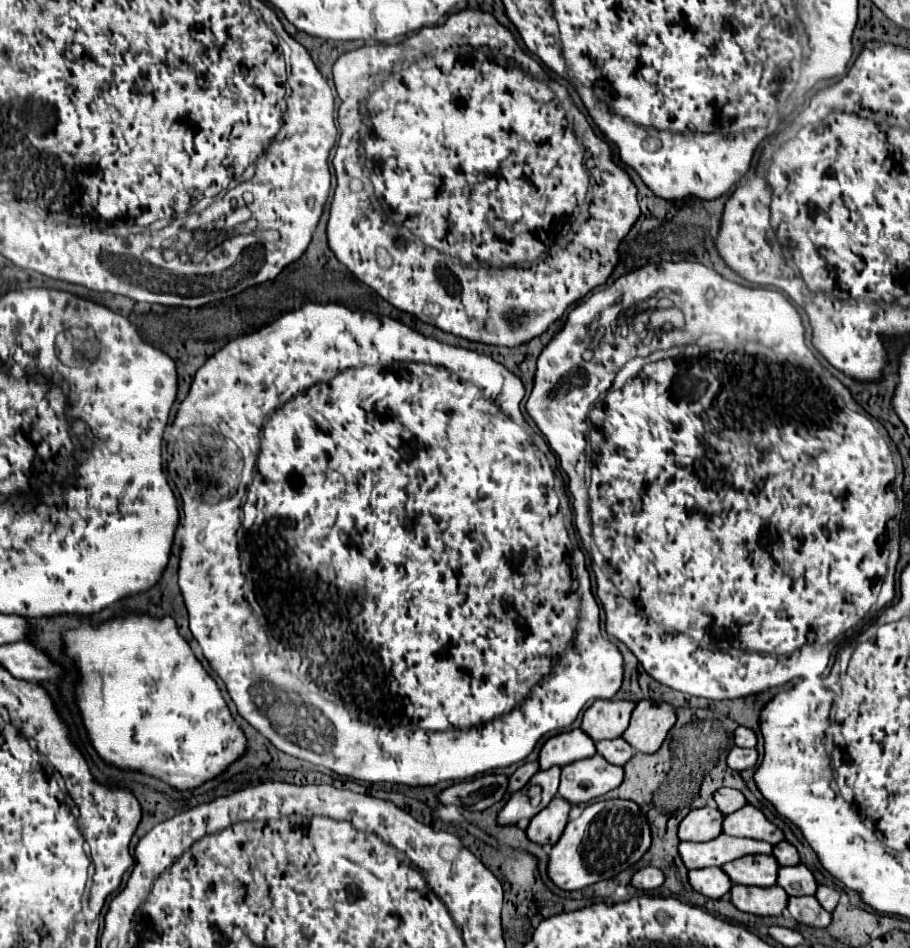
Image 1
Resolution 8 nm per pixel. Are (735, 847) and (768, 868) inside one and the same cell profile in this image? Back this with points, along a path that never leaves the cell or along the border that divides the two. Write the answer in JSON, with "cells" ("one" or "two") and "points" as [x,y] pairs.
{"cells":"two","points":[[722,868],[722,865],[725,865],[730,861],[740,859],[740,857],[745,857],[746,855],[771,854]]}

